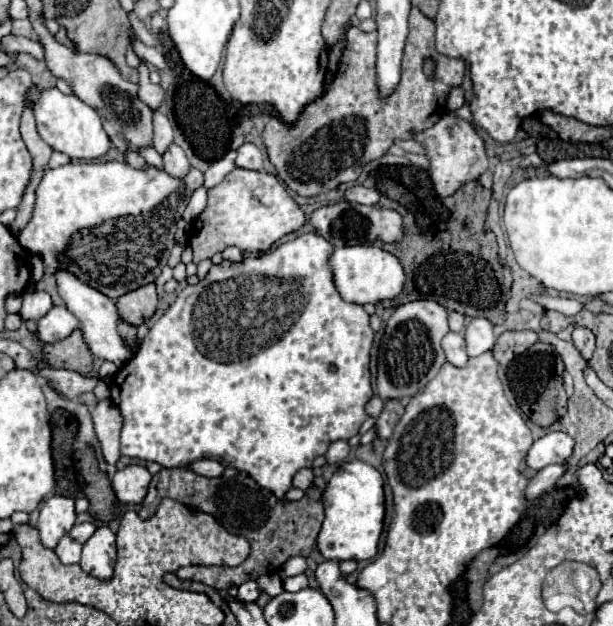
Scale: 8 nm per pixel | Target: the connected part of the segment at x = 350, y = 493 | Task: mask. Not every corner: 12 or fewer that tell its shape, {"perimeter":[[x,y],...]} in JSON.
{"perimeter":[[348,461],[324,489],[318,551],[368,561],[384,527],[384,479]]}

